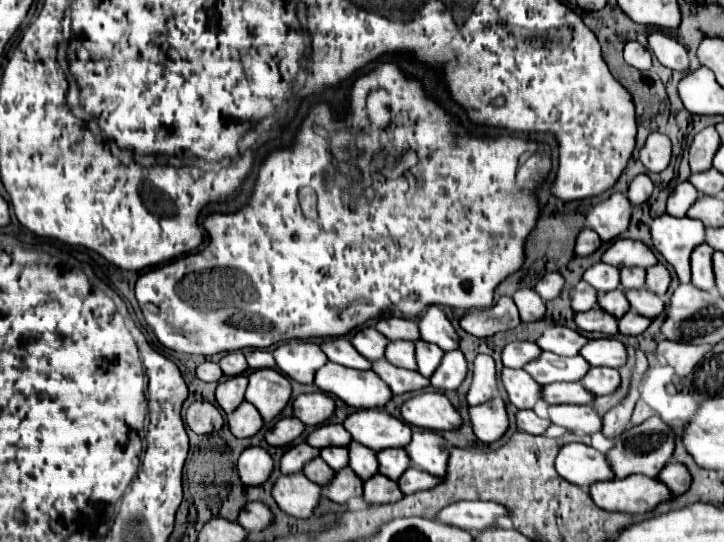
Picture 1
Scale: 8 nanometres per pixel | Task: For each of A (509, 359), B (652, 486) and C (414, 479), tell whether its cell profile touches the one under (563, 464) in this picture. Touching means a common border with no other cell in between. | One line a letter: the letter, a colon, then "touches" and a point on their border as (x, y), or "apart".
A: apart
B: touches (599, 480)
C: apart

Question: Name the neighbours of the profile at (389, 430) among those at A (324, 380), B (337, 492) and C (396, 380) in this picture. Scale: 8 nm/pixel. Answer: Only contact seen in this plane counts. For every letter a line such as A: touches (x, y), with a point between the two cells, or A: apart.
A: touches (368, 408)
B: apart
C: apart

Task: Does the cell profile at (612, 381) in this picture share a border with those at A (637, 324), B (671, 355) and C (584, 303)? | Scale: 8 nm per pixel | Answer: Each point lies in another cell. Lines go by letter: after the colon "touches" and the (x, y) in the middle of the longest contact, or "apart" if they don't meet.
A: apart
B: apart
C: apart

